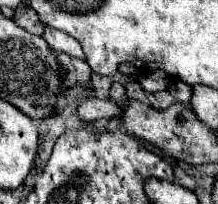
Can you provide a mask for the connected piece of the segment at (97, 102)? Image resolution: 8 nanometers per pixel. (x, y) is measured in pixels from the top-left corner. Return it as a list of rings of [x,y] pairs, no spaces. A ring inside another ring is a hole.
[[[89,99],[83,101],[77,109],[77,115],[83,121],[97,121],[97,119],[109,119],[109,117],[121,117],[121,107],[113,101],[101,101],[101,99]]]

